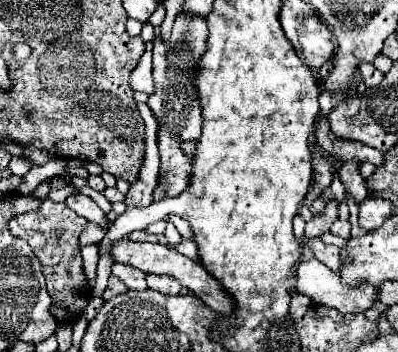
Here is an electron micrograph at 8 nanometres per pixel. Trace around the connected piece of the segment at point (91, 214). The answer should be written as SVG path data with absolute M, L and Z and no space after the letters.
M73 194L65 200L65 204L75 210L79 216L87 218L87 220L93 220L101 226L107 226L107 218L105 218L105 212L89 198L89 196L83 196L83 194Z

